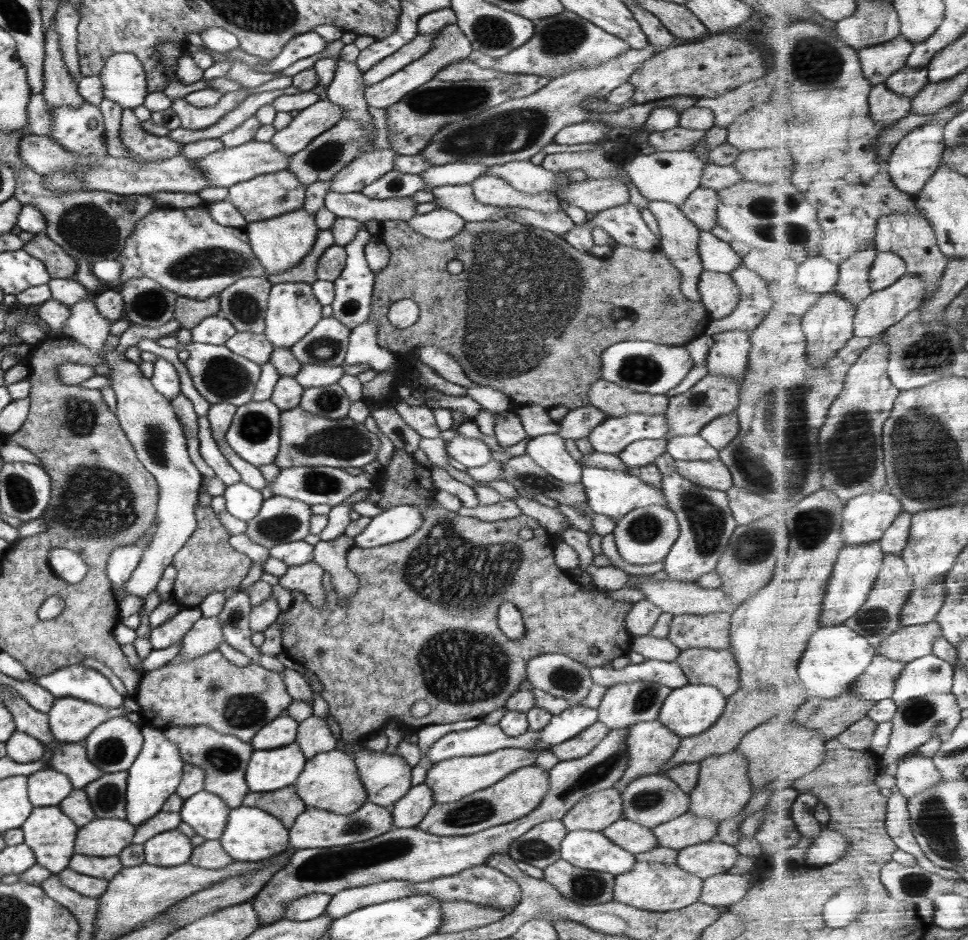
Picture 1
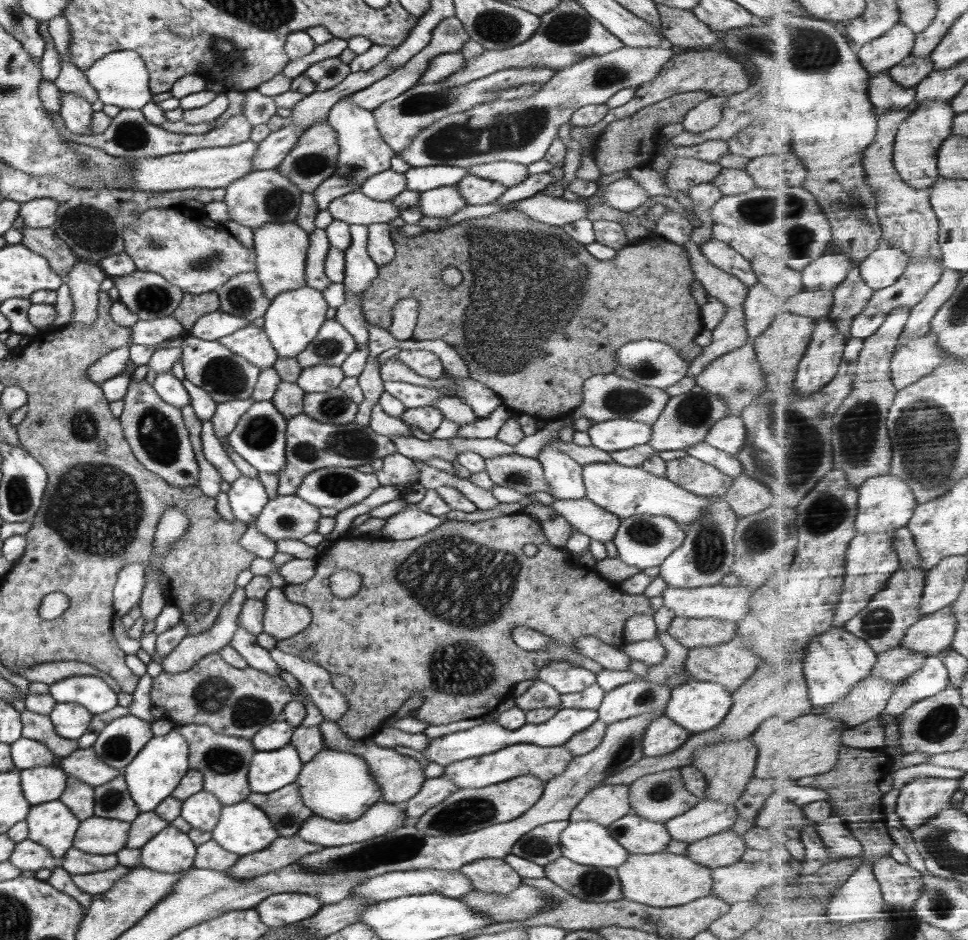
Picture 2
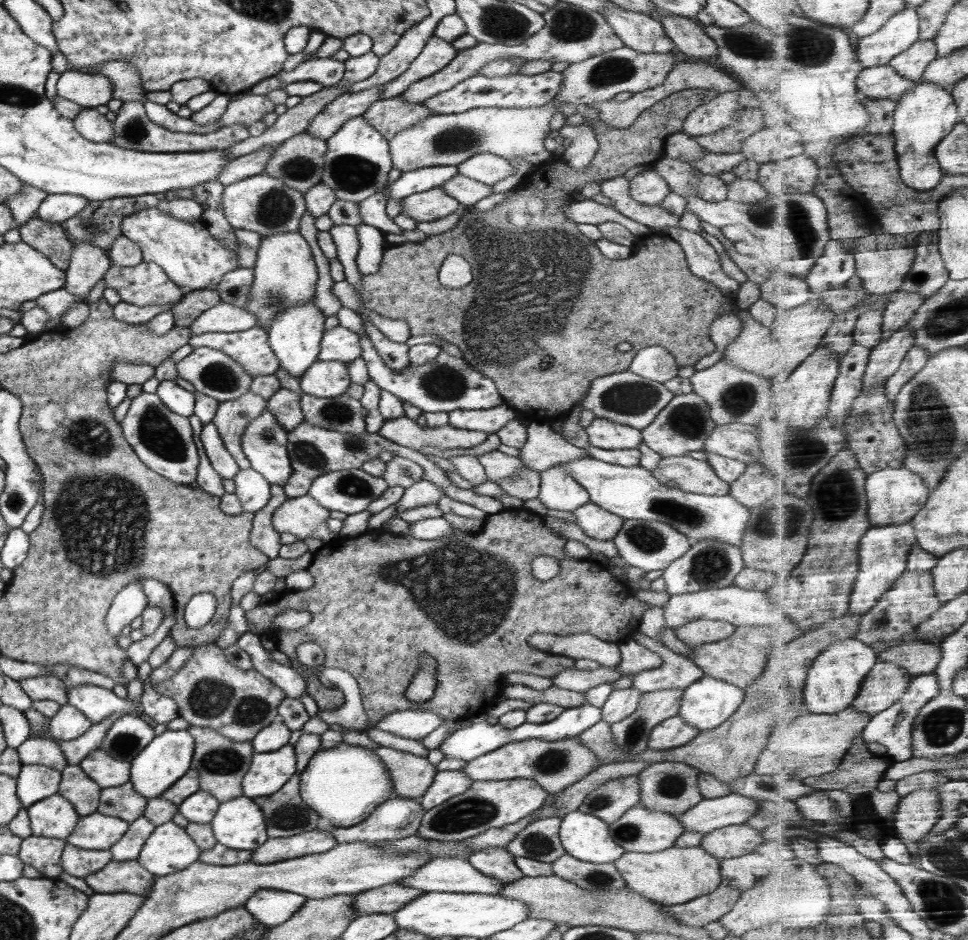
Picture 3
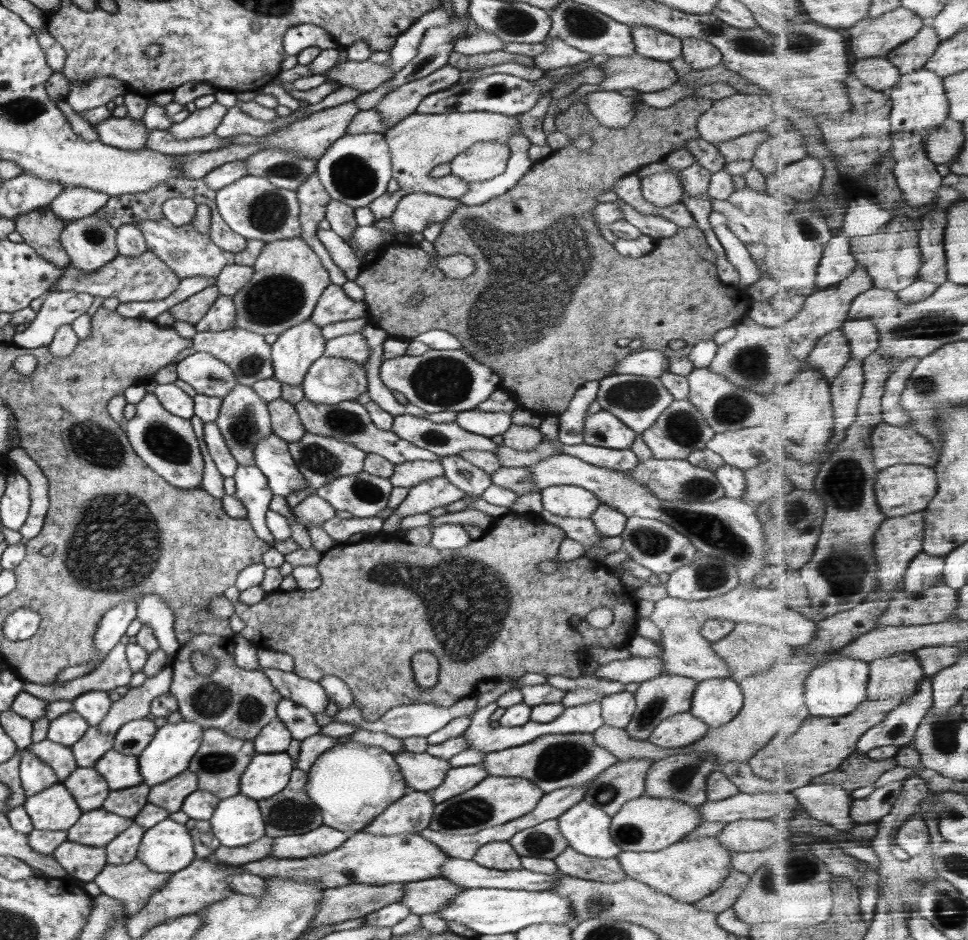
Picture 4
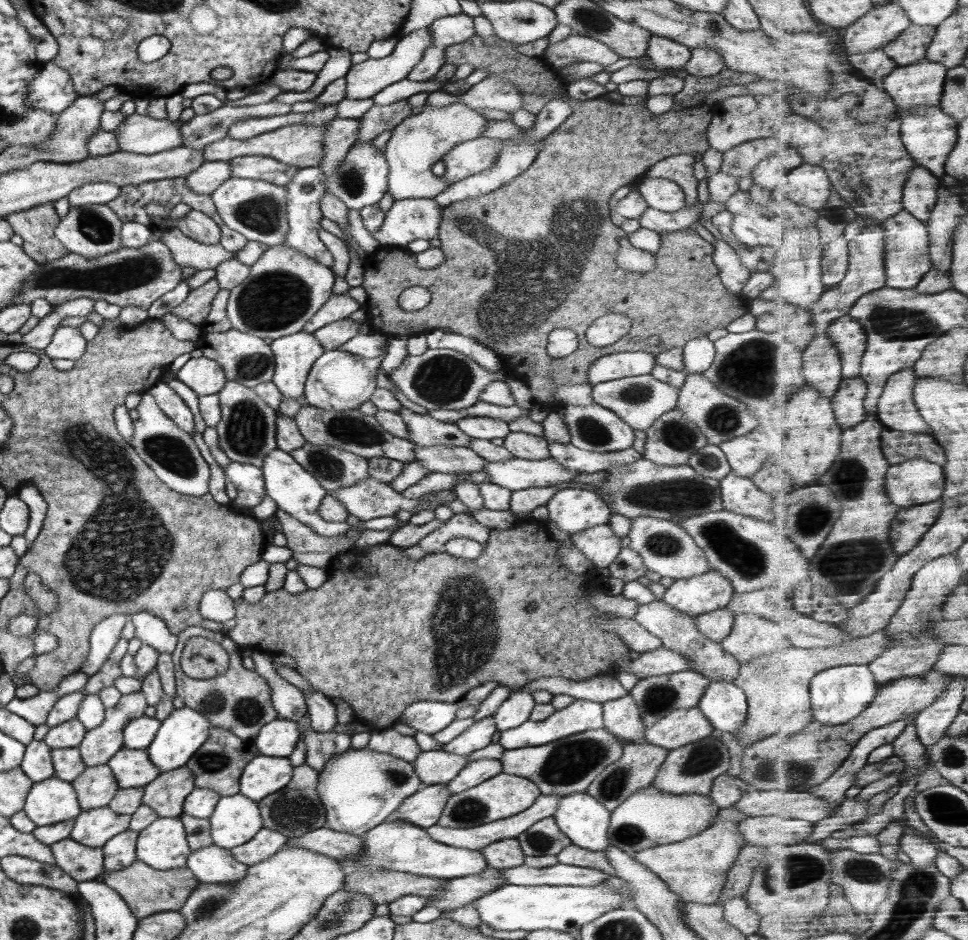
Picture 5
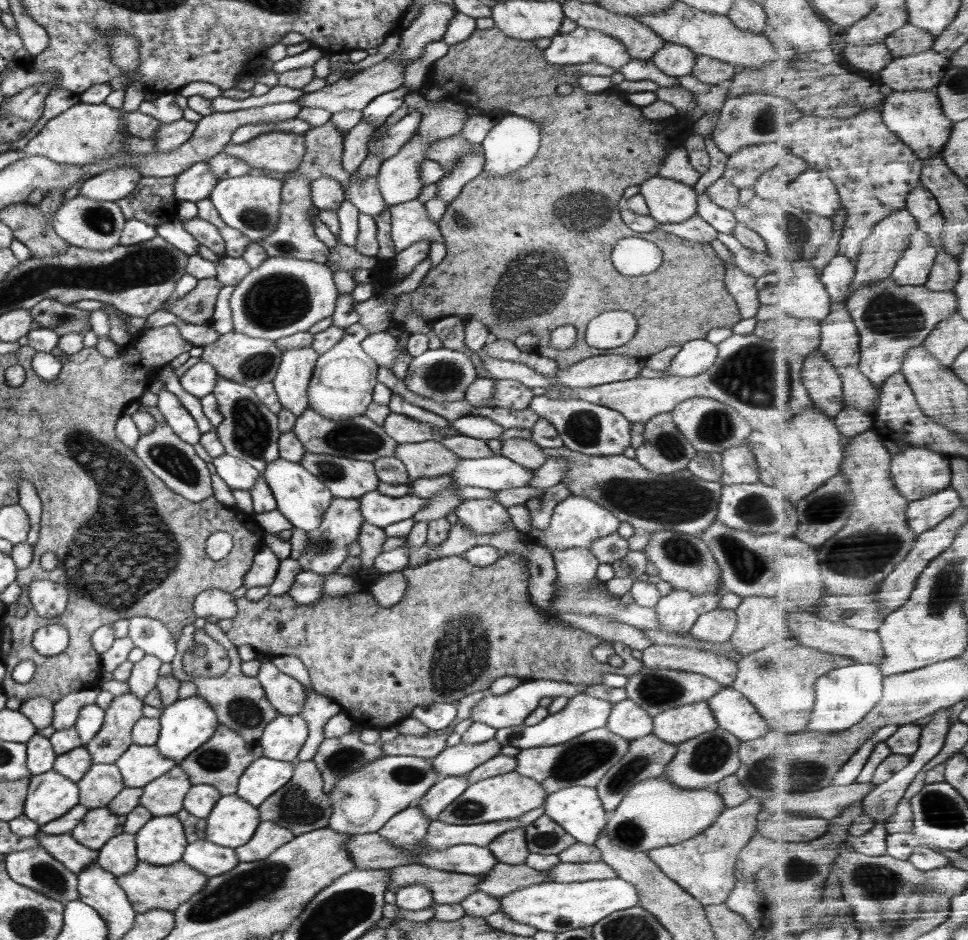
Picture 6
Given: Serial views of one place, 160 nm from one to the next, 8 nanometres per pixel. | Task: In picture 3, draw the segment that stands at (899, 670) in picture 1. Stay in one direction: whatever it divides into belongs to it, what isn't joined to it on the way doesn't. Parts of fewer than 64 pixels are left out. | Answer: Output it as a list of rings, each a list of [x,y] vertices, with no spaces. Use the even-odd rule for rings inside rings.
[[[921,641],[906,643],[880,654],[880,660],[897,662],[916,677],[934,673],[942,659],[941,644],[930,644]]]

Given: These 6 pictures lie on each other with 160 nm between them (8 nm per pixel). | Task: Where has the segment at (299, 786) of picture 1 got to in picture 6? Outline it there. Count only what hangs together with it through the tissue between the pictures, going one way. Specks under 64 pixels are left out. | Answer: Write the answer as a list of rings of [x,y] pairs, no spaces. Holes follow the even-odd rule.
[[[384,755],[382,758],[367,762],[354,772],[339,778],[330,792],[332,814],[329,828],[340,834],[362,835],[378,832],[398,812],[410,804],[415,804],[428,792],[428,789],[442,776],[432,766],[431,759],[418,756]]]

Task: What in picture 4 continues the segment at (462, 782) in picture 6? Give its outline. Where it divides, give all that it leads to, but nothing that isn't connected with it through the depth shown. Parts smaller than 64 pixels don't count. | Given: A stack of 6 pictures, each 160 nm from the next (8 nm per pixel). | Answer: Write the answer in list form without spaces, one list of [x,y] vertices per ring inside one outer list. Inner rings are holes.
[[[409,790],[402,798],[386,807],[361,832],[372,835],[420,833],[429,826],[436,804],[429,791]]]

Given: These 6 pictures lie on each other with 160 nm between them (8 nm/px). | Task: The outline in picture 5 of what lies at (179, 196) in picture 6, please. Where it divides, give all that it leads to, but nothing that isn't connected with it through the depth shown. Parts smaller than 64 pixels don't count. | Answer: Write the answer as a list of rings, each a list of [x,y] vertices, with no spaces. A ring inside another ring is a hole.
[[[204,161],[186,178],[189,191],[211,195],[225,180],[232,177],[232,169],[226,161]]]

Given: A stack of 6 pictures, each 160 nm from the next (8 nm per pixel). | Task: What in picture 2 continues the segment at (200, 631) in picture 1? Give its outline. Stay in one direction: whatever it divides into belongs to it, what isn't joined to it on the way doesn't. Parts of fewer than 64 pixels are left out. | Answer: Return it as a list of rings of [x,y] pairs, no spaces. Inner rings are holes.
[[[236,588],[210,630],[202,634],[192,634],[180,641],[180,644],[167,654],[161,662],[164,671],[179,673],[193,667],[208,653],[219,652],[221,648],[229,645],[234,638],[239,625],[239,615],[246,600],[245,588]]]

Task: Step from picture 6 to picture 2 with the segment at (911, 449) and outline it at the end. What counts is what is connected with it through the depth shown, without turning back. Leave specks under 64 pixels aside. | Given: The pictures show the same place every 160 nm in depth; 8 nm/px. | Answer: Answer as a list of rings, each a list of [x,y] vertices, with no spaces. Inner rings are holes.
[[[885,474],[866,480],[859,488],[860,500],[858,500],[858,516],[856,516],[857,534],[890,532],[908,526],[917,508],[921,505],[913,487],[904,478],[898,478],[896,474]]]

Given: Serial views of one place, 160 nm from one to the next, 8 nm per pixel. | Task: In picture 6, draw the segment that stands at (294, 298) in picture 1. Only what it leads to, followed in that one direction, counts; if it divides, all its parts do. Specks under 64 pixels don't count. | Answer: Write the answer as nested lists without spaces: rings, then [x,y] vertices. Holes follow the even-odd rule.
[[[311,347],[292,348],[292,350],[286,350],[281,354],[281,363],[271,383],[283,408],[291,410],[292,413],[299,417],[309,408],[307,388],[319,355]]]

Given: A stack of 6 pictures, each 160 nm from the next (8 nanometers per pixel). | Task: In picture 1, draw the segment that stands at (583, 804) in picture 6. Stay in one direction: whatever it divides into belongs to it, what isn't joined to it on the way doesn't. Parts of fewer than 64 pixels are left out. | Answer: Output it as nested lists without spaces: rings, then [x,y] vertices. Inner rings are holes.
[[[592,830],[568,831],[561,842],[561,859],[578,868],[606,872],[615,877],[632,870],[636,861],[629,850],[624,850],[620,845],[614,844],[609,838],[602,835],[602,832]]]

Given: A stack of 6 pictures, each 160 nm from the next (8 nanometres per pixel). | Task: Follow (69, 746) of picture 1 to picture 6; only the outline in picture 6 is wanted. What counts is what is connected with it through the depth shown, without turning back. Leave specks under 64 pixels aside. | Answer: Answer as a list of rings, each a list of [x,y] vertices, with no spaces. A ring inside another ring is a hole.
[[[132,743],[126,752],[115,760],[115,765],[120,769],[125,787],[142,788],[166,774],[177,763],[164,758],[155,746]]]

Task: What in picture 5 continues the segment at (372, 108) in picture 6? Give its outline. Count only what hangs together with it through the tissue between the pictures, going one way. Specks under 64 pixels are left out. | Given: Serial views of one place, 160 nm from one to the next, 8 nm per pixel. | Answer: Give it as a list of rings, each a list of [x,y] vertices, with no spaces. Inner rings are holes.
[[[407,79],[400,80],[400,82],[394,82],[394,84],[386,86],[384,90],[380,90],[371,101],[372,104],[376,106],[390,106],[390,104],[396,104],[396,102],[400,102],[400,100],[407,100],[414,94],[440,91],[446,84],[453,81],[454,80],[415,82]]]

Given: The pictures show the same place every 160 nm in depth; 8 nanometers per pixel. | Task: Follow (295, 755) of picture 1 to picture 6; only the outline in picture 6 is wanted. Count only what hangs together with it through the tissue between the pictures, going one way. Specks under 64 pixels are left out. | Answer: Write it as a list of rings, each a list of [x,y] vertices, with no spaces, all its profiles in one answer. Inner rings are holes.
[[[261,756],[239,776],[235,794],[258,809],[262,802],[292,778],[295,765],[296,762]]]

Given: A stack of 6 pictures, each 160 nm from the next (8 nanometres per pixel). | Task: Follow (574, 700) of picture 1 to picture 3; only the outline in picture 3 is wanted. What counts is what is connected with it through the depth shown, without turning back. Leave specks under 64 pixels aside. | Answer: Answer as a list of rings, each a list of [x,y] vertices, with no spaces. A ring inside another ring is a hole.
[[[601,666],[594,670],[579,670],[574,667],[561,670],[551,679],[552,684],[560,689],[584,693],[600,684],[613,683],[624,675],[627,674],[621,672],[617,666]]]

